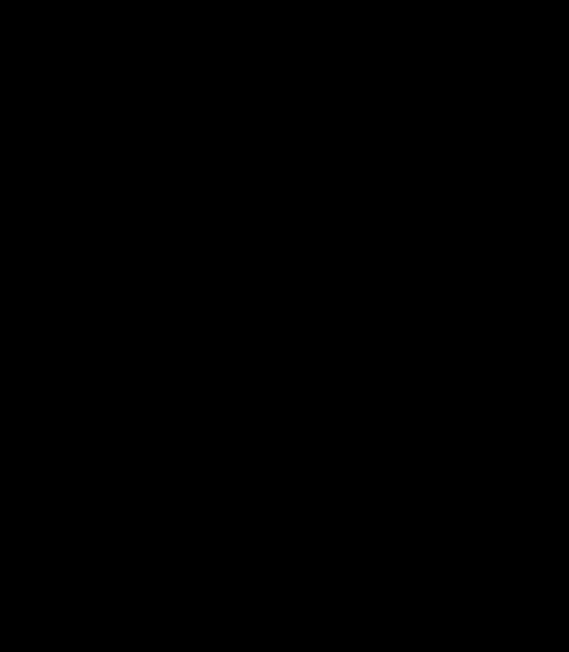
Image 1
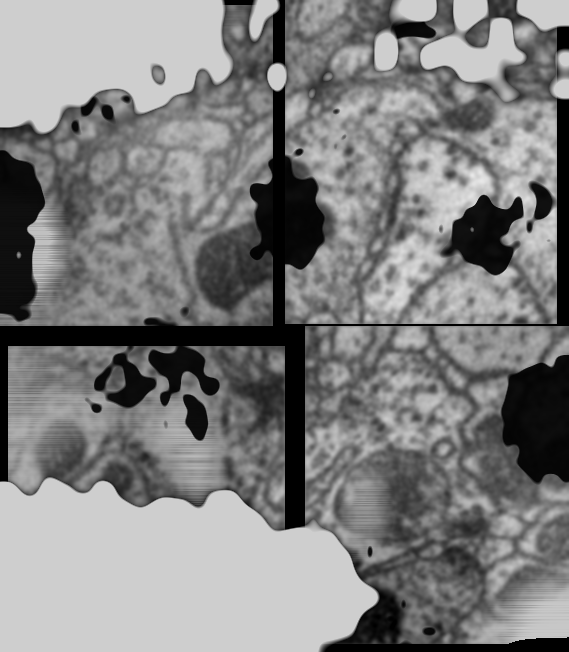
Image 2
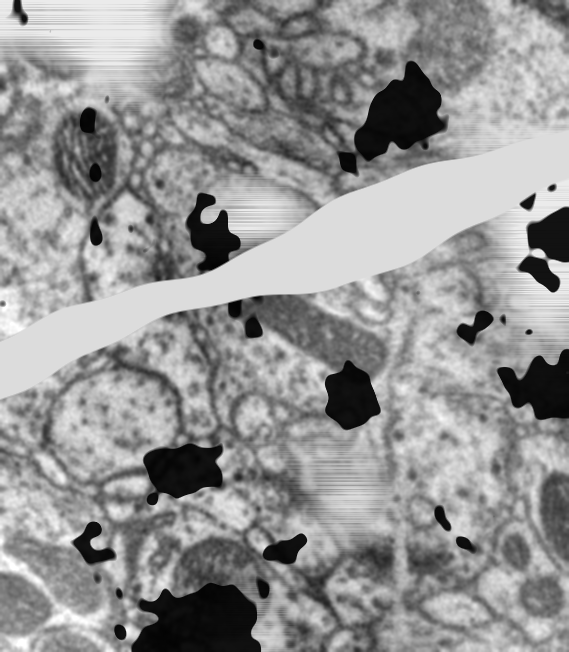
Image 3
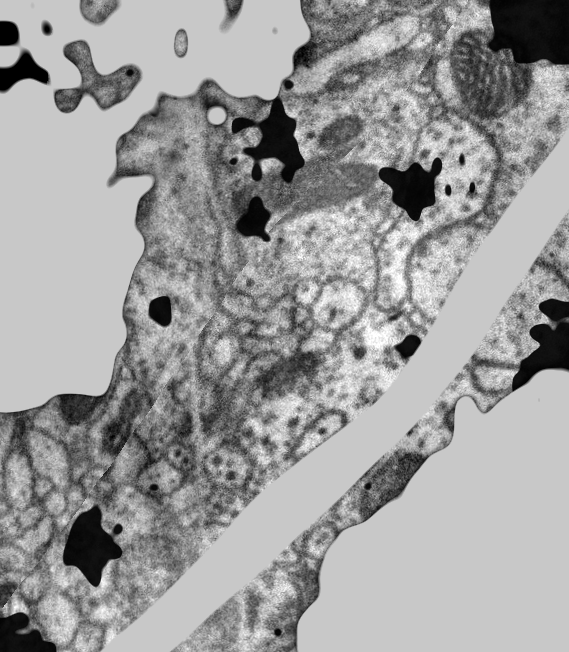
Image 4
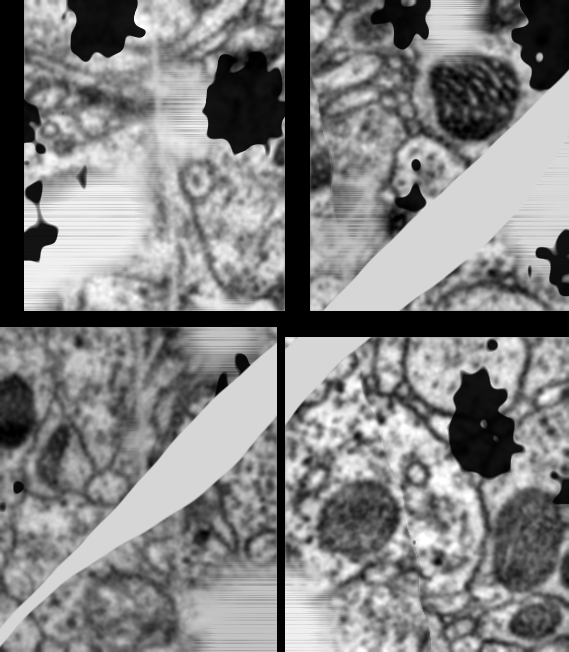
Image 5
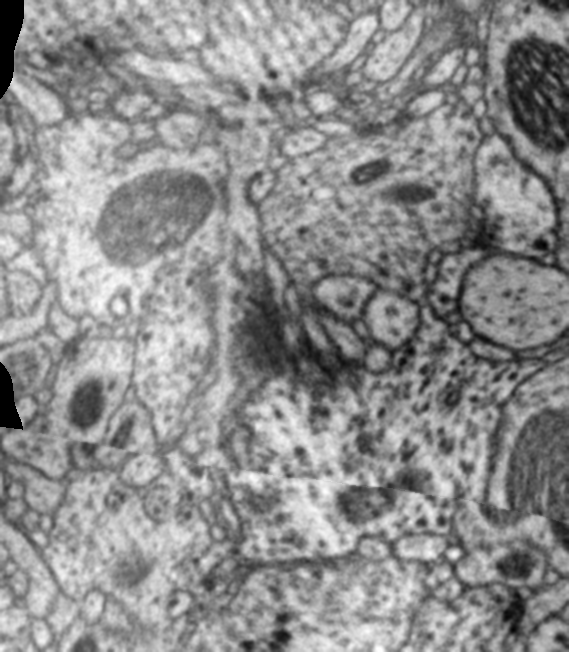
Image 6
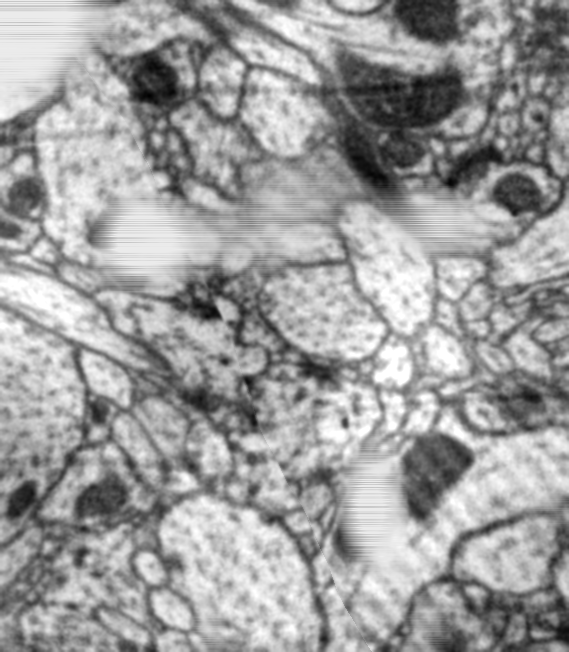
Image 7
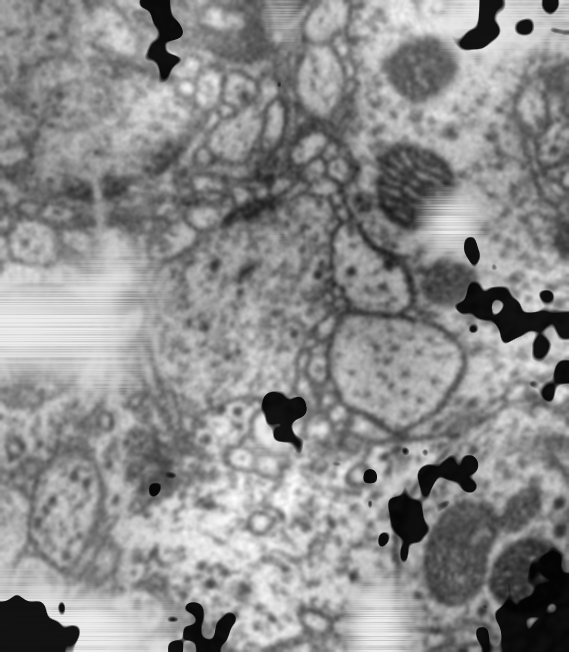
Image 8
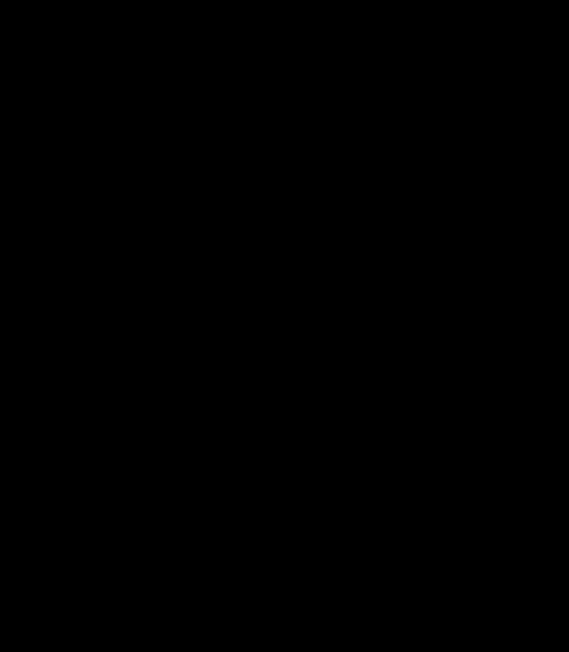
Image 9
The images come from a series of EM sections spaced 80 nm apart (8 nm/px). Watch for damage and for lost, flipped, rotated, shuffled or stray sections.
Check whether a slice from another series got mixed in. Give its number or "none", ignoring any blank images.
7

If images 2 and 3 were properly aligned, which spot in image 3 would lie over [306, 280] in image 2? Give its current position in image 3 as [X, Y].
[267, 356]

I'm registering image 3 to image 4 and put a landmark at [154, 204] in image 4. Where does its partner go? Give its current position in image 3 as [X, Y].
[469, 353]

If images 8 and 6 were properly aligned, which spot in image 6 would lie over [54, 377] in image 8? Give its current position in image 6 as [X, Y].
[165, 246]

